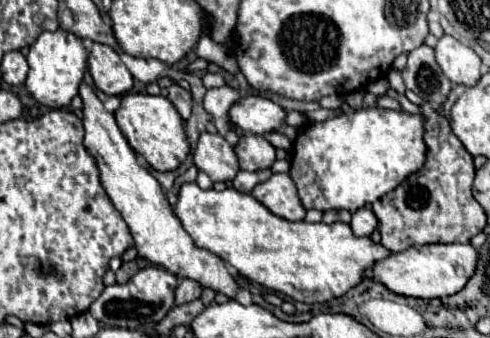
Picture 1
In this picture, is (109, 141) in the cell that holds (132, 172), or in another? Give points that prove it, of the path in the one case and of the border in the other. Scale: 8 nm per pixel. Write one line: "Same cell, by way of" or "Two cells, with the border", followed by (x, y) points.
Same cell, by way of (114, 159)

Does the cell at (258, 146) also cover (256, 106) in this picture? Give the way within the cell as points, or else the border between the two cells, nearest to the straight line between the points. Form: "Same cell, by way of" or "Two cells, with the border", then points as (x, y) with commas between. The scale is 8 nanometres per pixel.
Two cells, with the border (240, 132), (244, 132), (245, 134), (253, 133), (256, 135), (263, 135)

